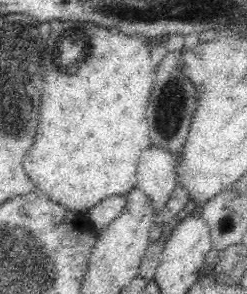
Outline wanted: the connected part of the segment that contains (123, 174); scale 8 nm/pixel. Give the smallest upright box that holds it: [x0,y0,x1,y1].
[23,19,156,213]

